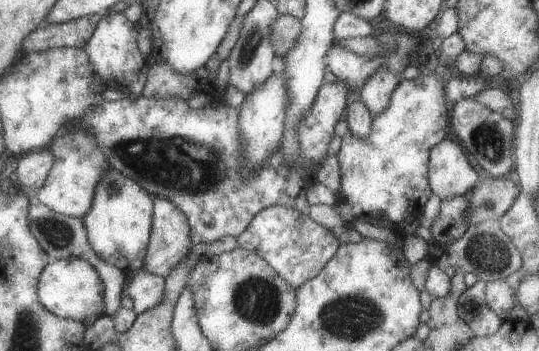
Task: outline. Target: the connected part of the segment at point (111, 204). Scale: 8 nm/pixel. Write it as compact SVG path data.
M112 169L99 182L93 208L84 217L90 243L98 255L108 263L119 267L128 275L132 270L145 267L149 243L153 235L153 221L155 212L155 197L148 193L137 181L130 179L120 170Z

